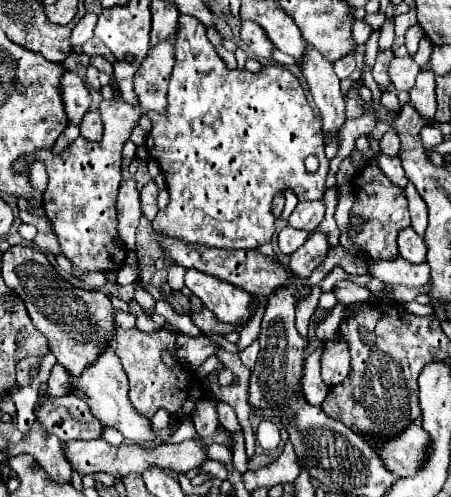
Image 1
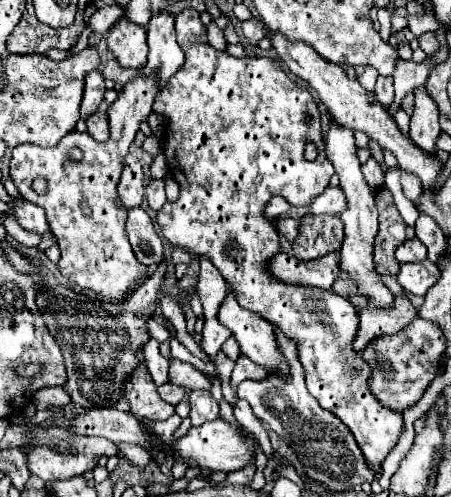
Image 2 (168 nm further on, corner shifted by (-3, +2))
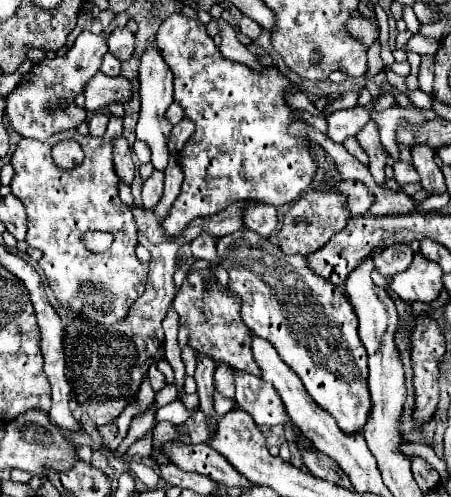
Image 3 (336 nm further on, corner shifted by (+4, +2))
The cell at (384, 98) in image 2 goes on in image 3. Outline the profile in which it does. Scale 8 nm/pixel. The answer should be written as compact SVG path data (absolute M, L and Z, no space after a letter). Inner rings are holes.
M374 103L362 107L356 105L350 111L336 111L332 115L326 117L328 123L328 137L334 143L342 143L346 137L350 135L358 135L358 131L370 121L370 111L372 111Z

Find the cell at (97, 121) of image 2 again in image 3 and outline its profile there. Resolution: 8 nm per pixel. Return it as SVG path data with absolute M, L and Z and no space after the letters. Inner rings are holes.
M94 113L88 119L88 127L90 127L92 137L102 137L106 133L106 125L108 125L108 115L106 113Z

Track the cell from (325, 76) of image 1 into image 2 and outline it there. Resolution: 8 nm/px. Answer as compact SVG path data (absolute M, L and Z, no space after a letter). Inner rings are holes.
M333 119L329 121L329 131L325 133L325 155L335 167L335 173L341 179L341 189L347 197L347 207L341 213L343 225L345 225L345 239L341 247L341 267L351 275L351 283L337 279L329 291L335 291L337 295L349 297L349 295L365 295L371 299L371 307L389 307L393 303L393 293L381 283L379 275L373 267L373 239L377 235L377 209L375 209L375 189L367 185L361 163L357 159L357 145L353 131L349 127L339 127Z

